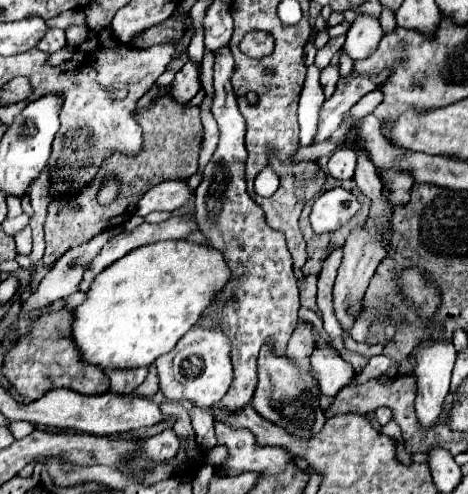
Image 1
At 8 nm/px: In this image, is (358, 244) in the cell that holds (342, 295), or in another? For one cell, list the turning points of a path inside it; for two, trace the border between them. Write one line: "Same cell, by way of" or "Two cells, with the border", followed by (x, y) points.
Same cell, by way of (348, 270)

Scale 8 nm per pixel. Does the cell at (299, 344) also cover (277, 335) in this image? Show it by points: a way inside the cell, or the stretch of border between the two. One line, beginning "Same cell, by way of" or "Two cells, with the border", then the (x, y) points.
Two cells, with the border (257, 386), (260, 351), (264, 345), (270, 344), (274, 348), (275, 354), (283, 355), (286, 345), (289, 343), (290, 337), (296, 330), (299, 321)

